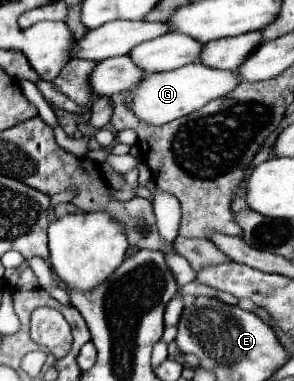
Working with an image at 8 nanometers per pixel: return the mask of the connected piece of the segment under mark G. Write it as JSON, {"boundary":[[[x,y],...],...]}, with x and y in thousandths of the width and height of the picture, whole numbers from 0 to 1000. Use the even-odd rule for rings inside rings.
{"boundary":[[[656,163],[656,168],[636,168],[609,184],[500,194],[473,215],[473,226],[452,236],[459,257],[452,257],[446,289],[486,320],[548,331],[548,325],[568,325],[595,310],[636,304],[656,289],[677,289],[684,278],[697,278],[704,268],[718,268],[731,257],[779,252],[813,220],[820,220],[820,210],[806,205],[799,184],[738,184],[738,178],[711,178],[684,163]]]}

